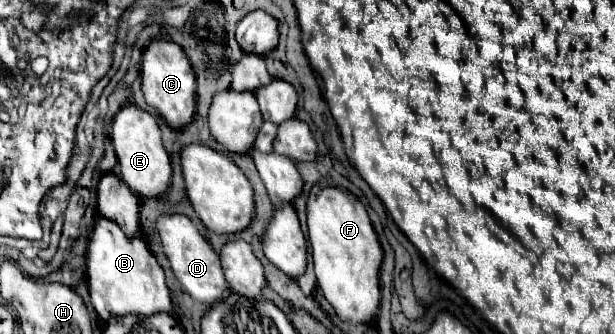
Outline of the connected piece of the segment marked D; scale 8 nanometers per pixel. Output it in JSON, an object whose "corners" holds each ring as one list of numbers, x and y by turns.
{"corners":[[161,216,157,222,159,234,161,234,161,244,163,250,171,262,171,270,175,274,175,278,179,280,181,288,197,302,203,304,215,304,219,300,223,300,225,292,229,290,227,280,223,276,221,270,221,262,217,252,211,248,211,244,201,236,201,232,193,226,193,222,187,216]]}

